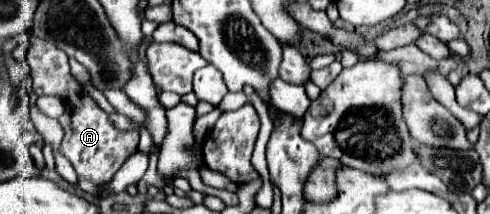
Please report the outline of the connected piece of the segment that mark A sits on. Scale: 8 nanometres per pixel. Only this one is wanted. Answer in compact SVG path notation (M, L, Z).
M31 35L27 63L31 69L33 91L37 95L57 95L65 103L65 115L59 119L61 127L65 129L61 151L67 155L79 175L79 189L83 189L85 193L99 193L99 185L113 179L121 165L137 151L139 135L119 133L117 129L113 129L113 123L109 121L107 113L83 91L83 85L73 79L67 55L61 53L53 43L41 41L39 37Z

